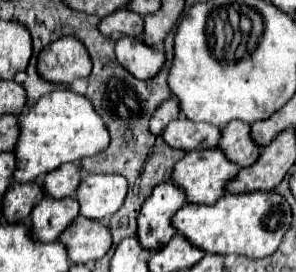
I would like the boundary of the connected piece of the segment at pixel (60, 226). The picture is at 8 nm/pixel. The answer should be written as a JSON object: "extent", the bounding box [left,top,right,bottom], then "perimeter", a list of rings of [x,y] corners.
{"extent":[30,196,78,242],"perimeter":[[[44,196],[30,214],[30,238],[36,242],[54,242],[76,216],[78,202],[74,198],[52,200]]]}

